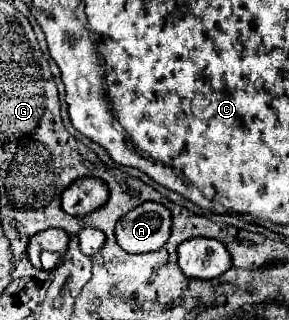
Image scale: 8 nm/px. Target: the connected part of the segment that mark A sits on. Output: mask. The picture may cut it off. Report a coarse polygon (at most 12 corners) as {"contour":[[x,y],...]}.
{"contour":[[143,202],[117,222],[131,254],[169,240],[171,210]]}

